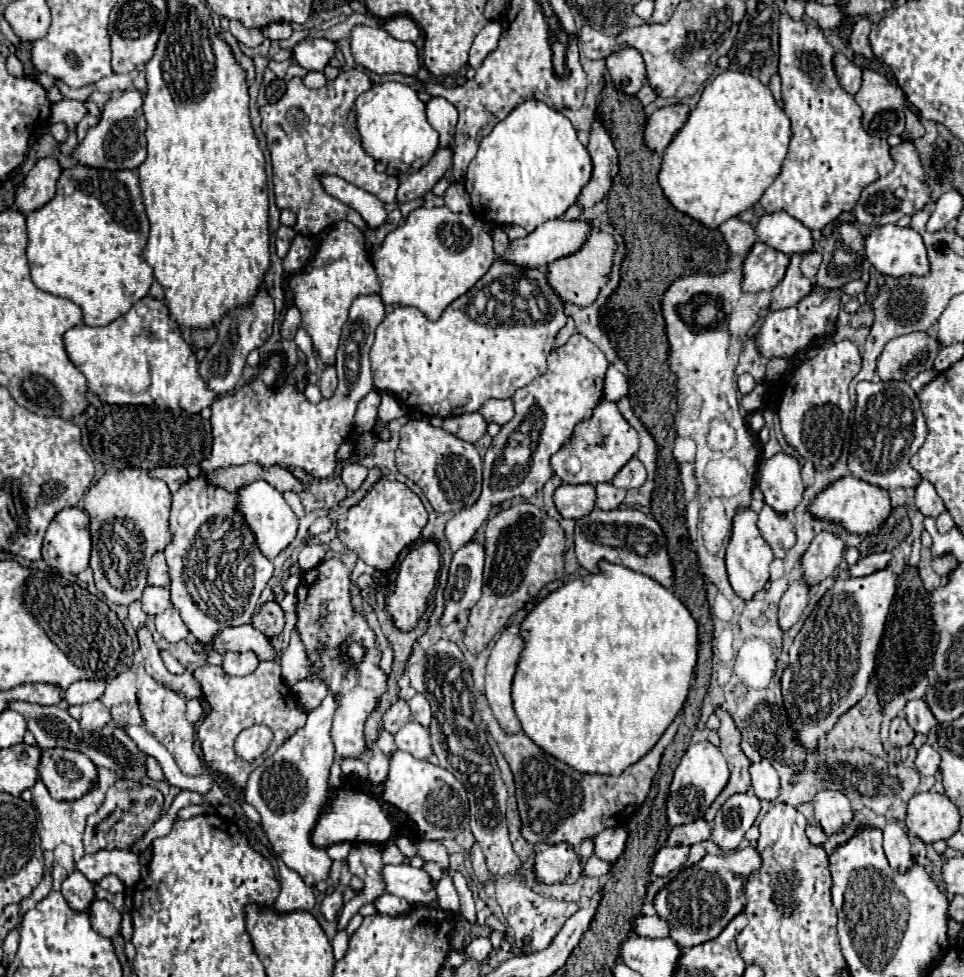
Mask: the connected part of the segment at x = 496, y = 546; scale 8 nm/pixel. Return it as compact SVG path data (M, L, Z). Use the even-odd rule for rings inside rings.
M520 502L488 520L482 598L470 610L464 632L466 648L476 656L506 626L508 618L532 600L542 586L564 576L566 536L560 524L534 504Z

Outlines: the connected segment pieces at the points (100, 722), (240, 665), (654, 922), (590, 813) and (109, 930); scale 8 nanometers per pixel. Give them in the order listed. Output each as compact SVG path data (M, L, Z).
M94 700L90 704L82 704L80 708L80 728L82 730L98 730L102 726L106 726L112 716L110 716L110 710L100 702L100 700Z
M224 652L222 654L222 668L230 676L248 676L256 670L258 658L252 652L238 654L238 652Z
M640 916L636 920L634 932L644 938L668 938L670 926L666 924L666 920L658 918L658 916Z
M478 696L476 706L482 714L482 722L486 724L486 728L498 742L502 756L510 764L510 770L516 780L516 798L518 798L518 810L522 818L522 836L526 836L526 840L530 840L532 844L568 842L574 848L578 848L578 844L584 838L594 838L598 832L612 826L624 826L634 816L634 812L644 804L652 786L652 778L658 772L662 752L674 740L678 730L678 722L670 724L668 730L662 734L662 738L656 742L656 746L642 760L626 768L620 776L582 774L570 768L568 764L564 764L562 760L556 760L554 756L546 754L524 732L516 732L516 734L504 732L500 724L494 720L494 714L486 704L484 696Z
M94 900L90 906L90 920L92 928L98 930L100 936L104 938L114 938L120 934L120 920L122 914L106 900Z

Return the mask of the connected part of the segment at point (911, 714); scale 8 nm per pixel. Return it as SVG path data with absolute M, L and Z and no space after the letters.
M910 700L904 708L904 714L906 714L908 724L914 728L914 732L920 732L920 734L926 734L926 736L938 724L934 720L932 712L926 708L924 700Z

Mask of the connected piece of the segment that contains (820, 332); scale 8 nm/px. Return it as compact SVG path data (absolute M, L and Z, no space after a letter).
M814 284L810 294L804 296L798 304L794 304L790 308L768 312L768 316L764 318L764 324L760 328L760 338L756 340L760 354L766 358L776 358L776 356L790 358L796 352L808 348L812 344L812 338L828 336L834 330L834 324L838 320L840 296L842 296L842 288L830 290L830 288L822 288L822 286Z

